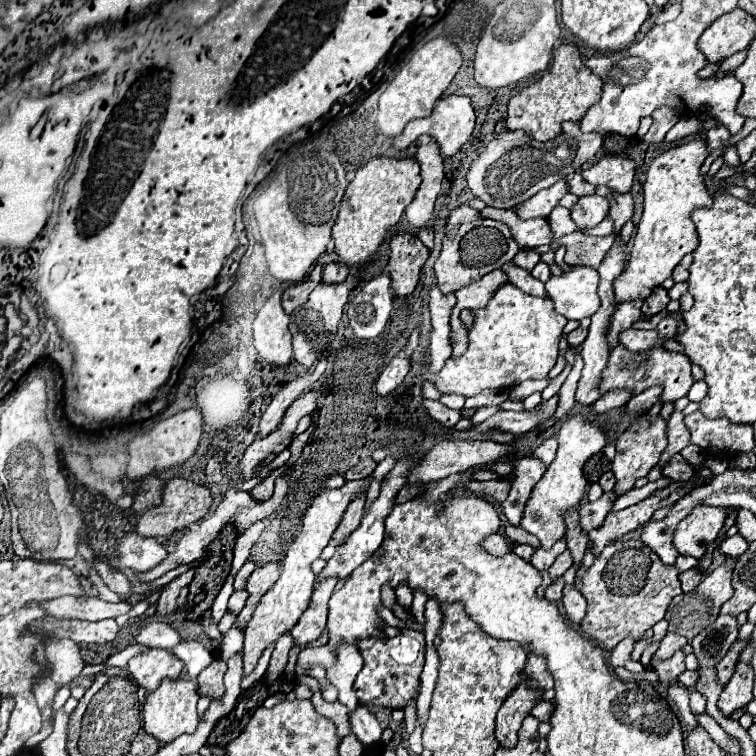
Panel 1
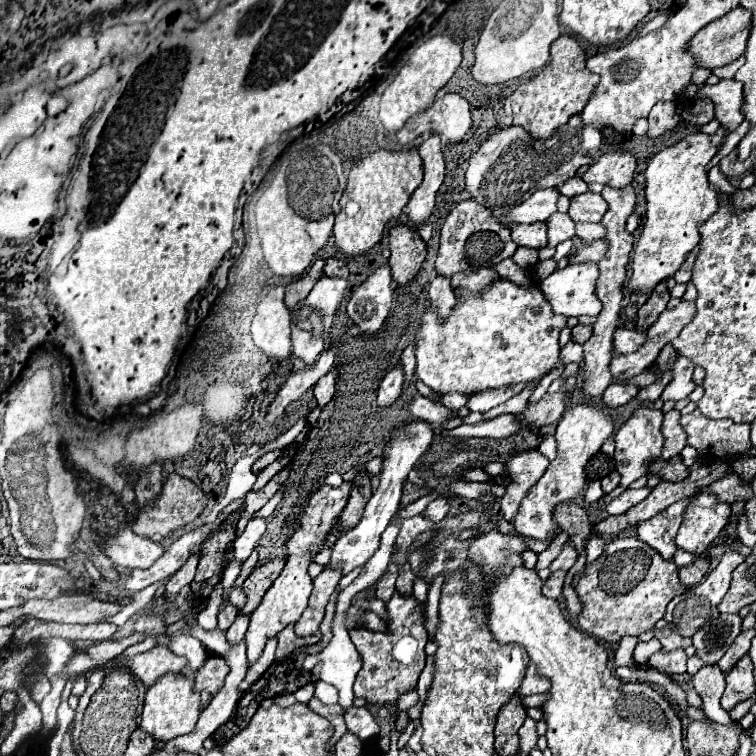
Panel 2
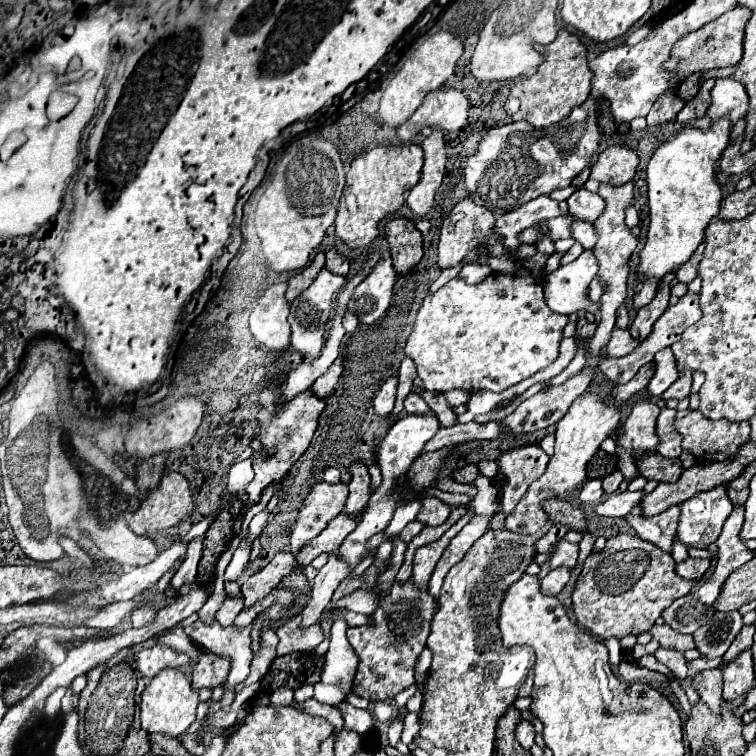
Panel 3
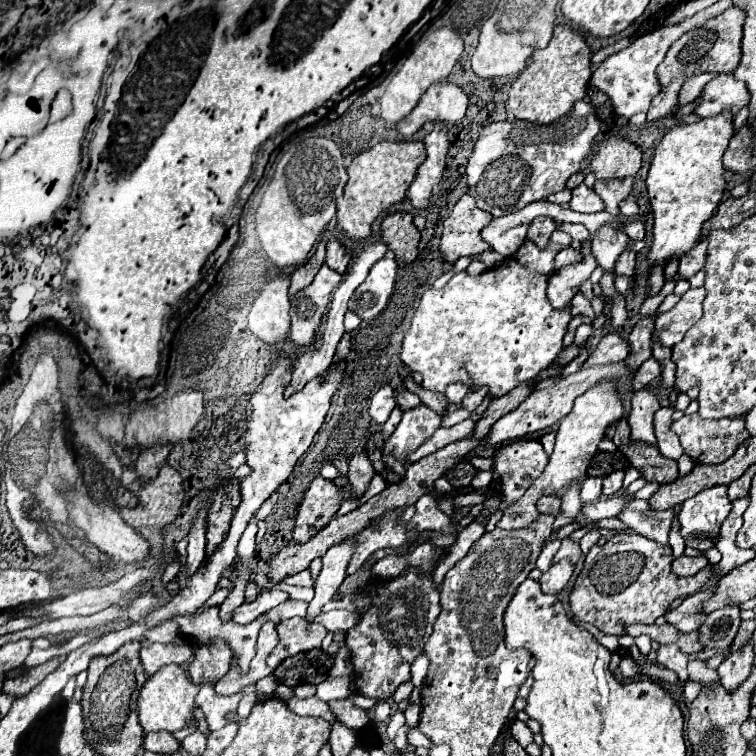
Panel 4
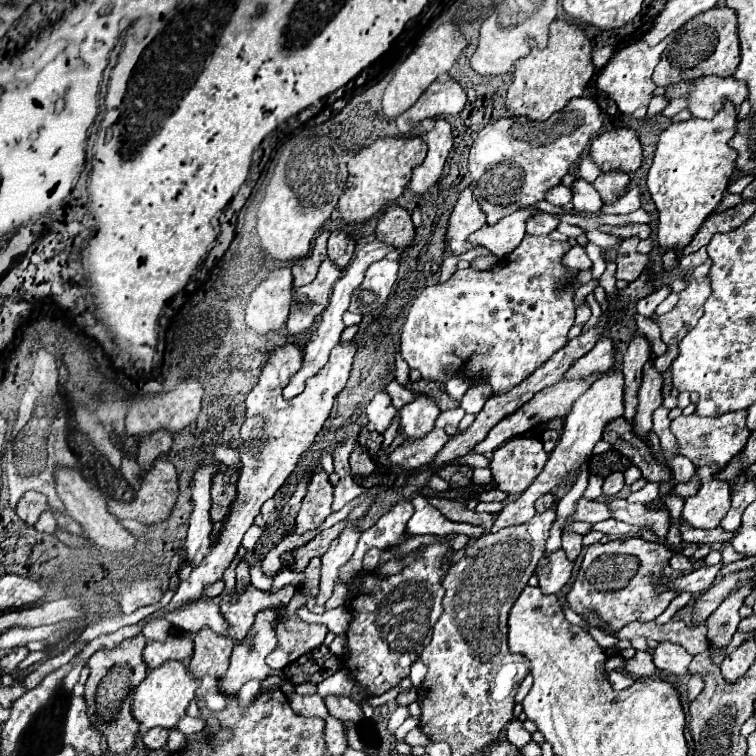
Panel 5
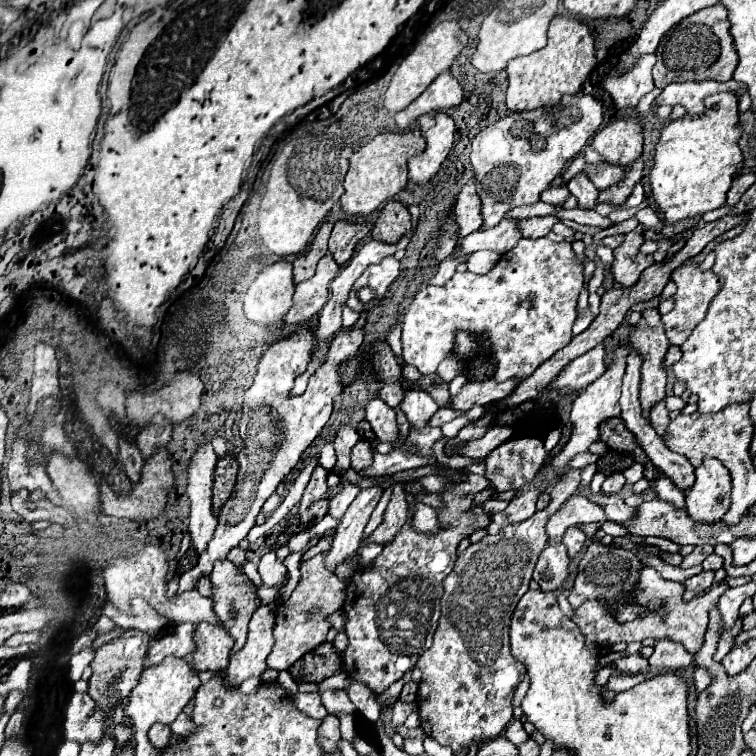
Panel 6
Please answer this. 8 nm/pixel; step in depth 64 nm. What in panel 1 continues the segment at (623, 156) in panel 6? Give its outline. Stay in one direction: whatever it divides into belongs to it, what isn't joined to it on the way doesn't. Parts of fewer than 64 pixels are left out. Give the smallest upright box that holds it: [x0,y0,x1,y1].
[582,156,634,194]

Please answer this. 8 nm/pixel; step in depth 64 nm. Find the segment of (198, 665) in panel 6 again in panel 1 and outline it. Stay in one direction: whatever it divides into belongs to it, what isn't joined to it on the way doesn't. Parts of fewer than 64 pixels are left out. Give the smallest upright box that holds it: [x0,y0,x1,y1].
[198,658,226,700]

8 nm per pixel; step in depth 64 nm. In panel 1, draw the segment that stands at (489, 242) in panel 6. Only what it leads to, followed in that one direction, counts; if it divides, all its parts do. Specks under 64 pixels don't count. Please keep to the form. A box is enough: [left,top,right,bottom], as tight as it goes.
[518,180,568,218]

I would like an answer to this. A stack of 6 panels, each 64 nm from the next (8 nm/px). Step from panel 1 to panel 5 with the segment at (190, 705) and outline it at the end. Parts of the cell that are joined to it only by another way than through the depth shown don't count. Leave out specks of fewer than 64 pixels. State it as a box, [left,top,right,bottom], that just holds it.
[132,660,198,748]

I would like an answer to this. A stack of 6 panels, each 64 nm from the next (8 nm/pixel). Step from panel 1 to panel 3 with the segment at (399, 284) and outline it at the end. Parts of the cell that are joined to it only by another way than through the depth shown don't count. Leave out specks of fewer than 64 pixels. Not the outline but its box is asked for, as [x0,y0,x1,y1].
[386,218,422,276]

